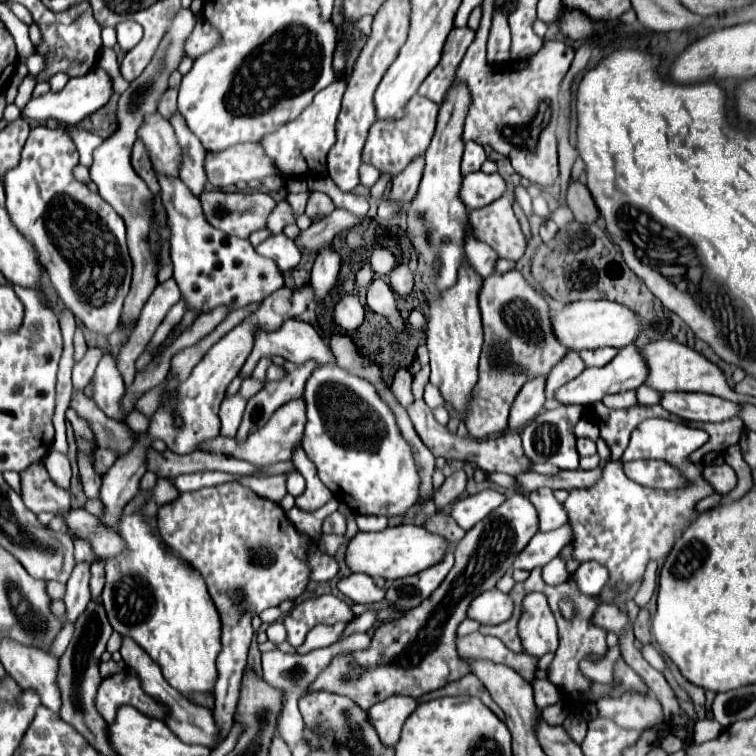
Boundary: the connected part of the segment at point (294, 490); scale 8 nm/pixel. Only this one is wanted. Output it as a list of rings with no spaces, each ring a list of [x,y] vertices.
[[[298,470],[288,472],[288,494],[294,496],[294,498],[298,498],[304,492],[304,488],[306,488],[306,482],[304,482],[302,474]]]

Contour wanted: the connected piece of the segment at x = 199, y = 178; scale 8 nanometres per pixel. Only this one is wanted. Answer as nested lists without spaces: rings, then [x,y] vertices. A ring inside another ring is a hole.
[[[180,114],[170,118],[170,124],[174,126],[178,142],[182,146],[180,178],[184,180],[184,184],[188,184],[188,188],[192,188],[194,196],[200,198],[200,194],[204,192],[204,186],[206,186],[206,176],[204,176],[206,150],[200,144],[200,140],[196,140],[196,136],[190,132],[190,128],[184,124],[184,118]]]

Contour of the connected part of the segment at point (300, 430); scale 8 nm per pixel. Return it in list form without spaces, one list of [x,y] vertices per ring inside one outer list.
[[[290,400],[288,404],[284,404],[282,408],[278,408],[272,418],[254,434],[248,436],[246,442],[236,442],[234,438],[214,438],[210,442],[206,442],[202,448],[204,452],[216,452],[216,454],[226,454],[232,458],[240,458],[246,460],[250,464],[258,464],[258,466],[270,466],[276,462],[284,462],[292,458],[292,452],[300,446],[302,434],[304,434],[304,424],[306,424],[306,408],[304,408],[304,400]]]

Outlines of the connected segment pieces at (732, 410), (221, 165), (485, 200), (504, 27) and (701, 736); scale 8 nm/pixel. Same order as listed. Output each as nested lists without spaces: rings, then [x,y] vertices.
[[[664,392],[660,402],[668,412],[690,422],[720,422],[738,416],[742,406],[704,392]]]
[[[236,144],[222,152],[206,156],[206,176],[212,186],[226,188],[238,180],[250,182],[264,176],[278,176],[276,166],[266,156],[264,148],[254,144]]]
[[[472,172],[464,176],[460,198],[466,204],[466,208],[484,208],[486,204],[492,204],[492,200],[498,200],[506,192],[506,182],[500,174],[484,174],[484,172]]]
[[[496,6],[492,14],[492,28],[486,44],[488,62],[506,62],[510,60],[510,28],[508,16]]]
[[[704,718],[704,720],[698,720],[698,722],[696,722],[696,726],[694,726],[694,736],[692,736],[692,738],[696,740],[696,744],[700,744],[700,742],[706,742],[706,740],[716,738],[720,732],[722,732],[722,726],[720,726],[716,720]]]

